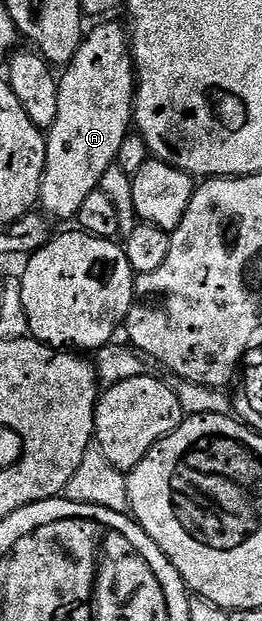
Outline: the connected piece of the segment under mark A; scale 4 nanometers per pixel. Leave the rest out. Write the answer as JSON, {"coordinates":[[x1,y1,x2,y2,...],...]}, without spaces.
{"coordinates":[[100,21,96,28,89,30,80,42,78,53,63,68,64,76,58,82,58,117,52,127,47,128,46,165,40,186,40,202,45,216,56,219,75,220,82,209,82,201,90,197,100,186,102,173,110,169,118,157,118,148,130,133,134,123,136,106,136,69,132,62,130,35,116,23]]}

